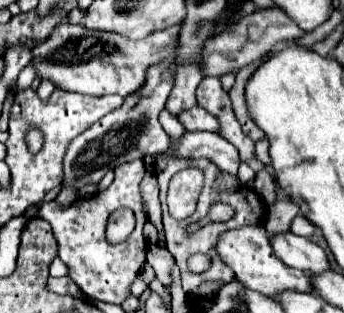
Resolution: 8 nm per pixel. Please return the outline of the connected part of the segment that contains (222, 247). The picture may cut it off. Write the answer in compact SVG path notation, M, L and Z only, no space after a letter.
M249 225L249 227L239 227L233 231L221 233L215 243L215 251L221 257L221 261L235 273L235 281L239 281L247 289L259 291L269 297L277 297L279 291L285 291L285 289L313 291L309 277L303 271L287 267L281 259L275 259L275 253L267 243L265 225Z

